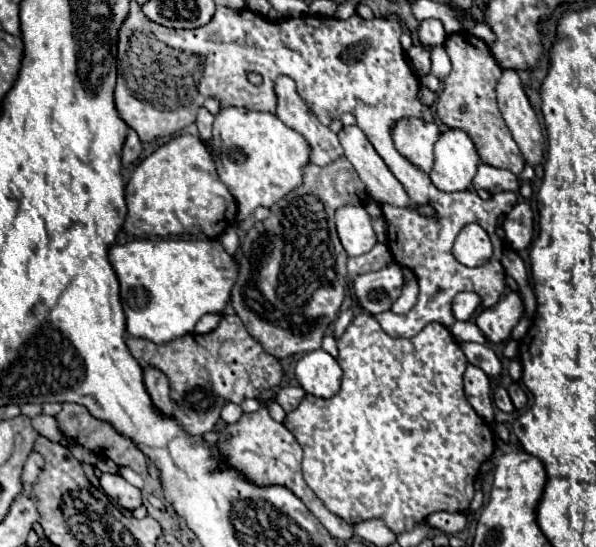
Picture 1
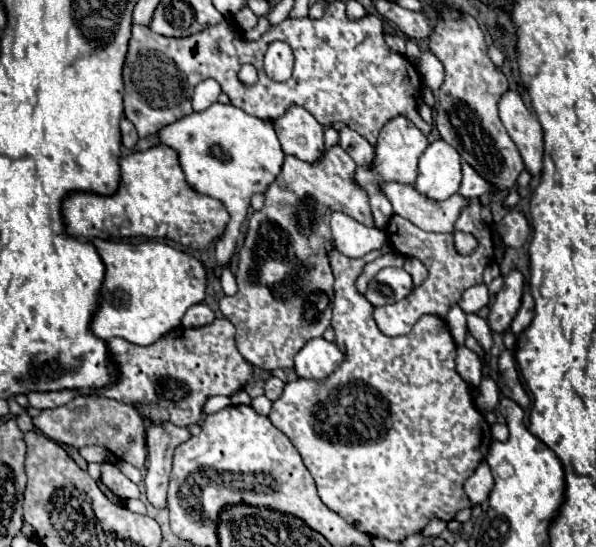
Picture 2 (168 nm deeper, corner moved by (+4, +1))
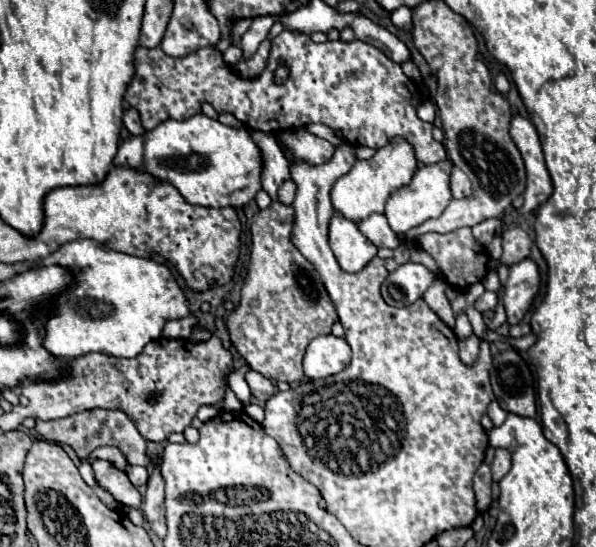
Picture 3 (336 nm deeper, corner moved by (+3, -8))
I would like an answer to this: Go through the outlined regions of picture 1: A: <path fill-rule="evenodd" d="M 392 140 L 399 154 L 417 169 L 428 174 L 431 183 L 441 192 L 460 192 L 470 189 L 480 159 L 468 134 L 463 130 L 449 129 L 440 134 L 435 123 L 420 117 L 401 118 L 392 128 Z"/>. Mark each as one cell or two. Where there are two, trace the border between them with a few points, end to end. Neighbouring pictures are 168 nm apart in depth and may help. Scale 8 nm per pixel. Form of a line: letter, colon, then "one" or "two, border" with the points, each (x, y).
A: two, border (440, 134), (434, 143), (433, 160), (428, 174)

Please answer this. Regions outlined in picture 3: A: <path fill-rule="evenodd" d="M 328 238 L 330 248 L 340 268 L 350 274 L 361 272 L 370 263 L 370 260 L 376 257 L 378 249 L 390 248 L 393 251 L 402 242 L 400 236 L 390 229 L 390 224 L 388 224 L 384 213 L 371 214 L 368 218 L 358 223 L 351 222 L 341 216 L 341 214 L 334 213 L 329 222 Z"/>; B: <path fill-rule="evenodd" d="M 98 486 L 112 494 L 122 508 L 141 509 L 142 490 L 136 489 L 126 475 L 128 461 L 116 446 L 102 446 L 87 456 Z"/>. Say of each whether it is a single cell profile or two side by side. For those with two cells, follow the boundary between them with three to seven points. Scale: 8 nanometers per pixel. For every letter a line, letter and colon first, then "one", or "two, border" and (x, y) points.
A: two, border (357, 223), (357, 227), (379, 248)
B: two, border (89, 461), (95, 457), (100, 457), (124, 471)

